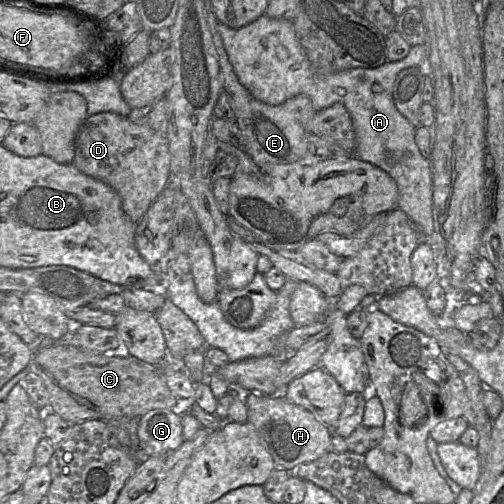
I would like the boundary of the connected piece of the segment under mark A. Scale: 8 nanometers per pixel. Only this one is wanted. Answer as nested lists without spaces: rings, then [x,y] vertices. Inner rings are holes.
[[[266,14],[239,29],[232,29],[218,22],[229,62],[239,82],[253,95],[253,97],[269,105],[279,105],[286,100],[299,95],[309,96],[316,111],[330,107],[334,103],[342,103],[350,114],[356,140],[353,155],[384,170],[397,184],[397,206],[415,224],[419,233],[419,243],[430,241],[434,234],[432,215],[432,178],[431,163],[420,153],[415,143],[415,127],[398,111],[393,101],[393,87],[400,71],[408,67],[426,67],[428,46],[425,44],[412,46],[405,58],[396,62],[385,62],[376,68],[352,68],[328,75],[319,75],[313,70],[311,63],[299,43],[293,21],[281,18],[271,18]],[[373,84],[381,87],[380,92],[372,90]]]

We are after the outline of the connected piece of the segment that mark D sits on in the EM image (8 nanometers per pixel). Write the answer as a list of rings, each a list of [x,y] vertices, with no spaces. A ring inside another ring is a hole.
[[[101,112],[89,116],[80,127],[72,164],[83,174],[109,185],[118,194],[125,214],[138,223],[168,185],[170,161],[166,135],[135,124],[127,116]]]

